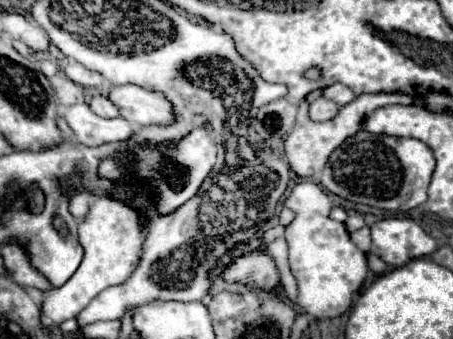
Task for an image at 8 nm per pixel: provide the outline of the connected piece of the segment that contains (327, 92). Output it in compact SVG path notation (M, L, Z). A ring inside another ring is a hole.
M332 84L324 88L324 96L330 96L330 100L334 100L338 106L346 106L356 98L356 94L344 84Z

